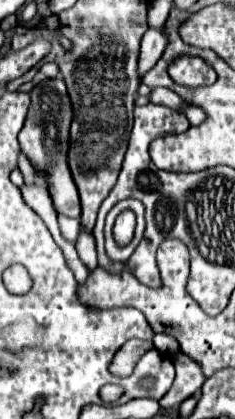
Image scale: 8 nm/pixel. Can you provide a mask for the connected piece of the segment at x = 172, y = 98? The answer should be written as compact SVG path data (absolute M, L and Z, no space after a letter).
M153 88L151 94L149 94L149 102L153 104L163 104L163 106L169 106L169 108L175 108L177 112L181 112L183 106L187 106L185 100L181 100L173 90L169 88Z

